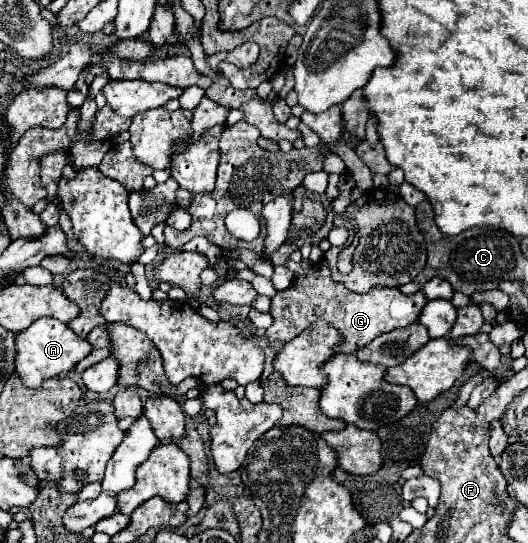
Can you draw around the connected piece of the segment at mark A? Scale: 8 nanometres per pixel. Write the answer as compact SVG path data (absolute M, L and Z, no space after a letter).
M40 318L30 328L16 334L16 376L28 388L40 388L42 380L60 372L70 372L90 352L90 344L76 336L64 322L56 318Z

